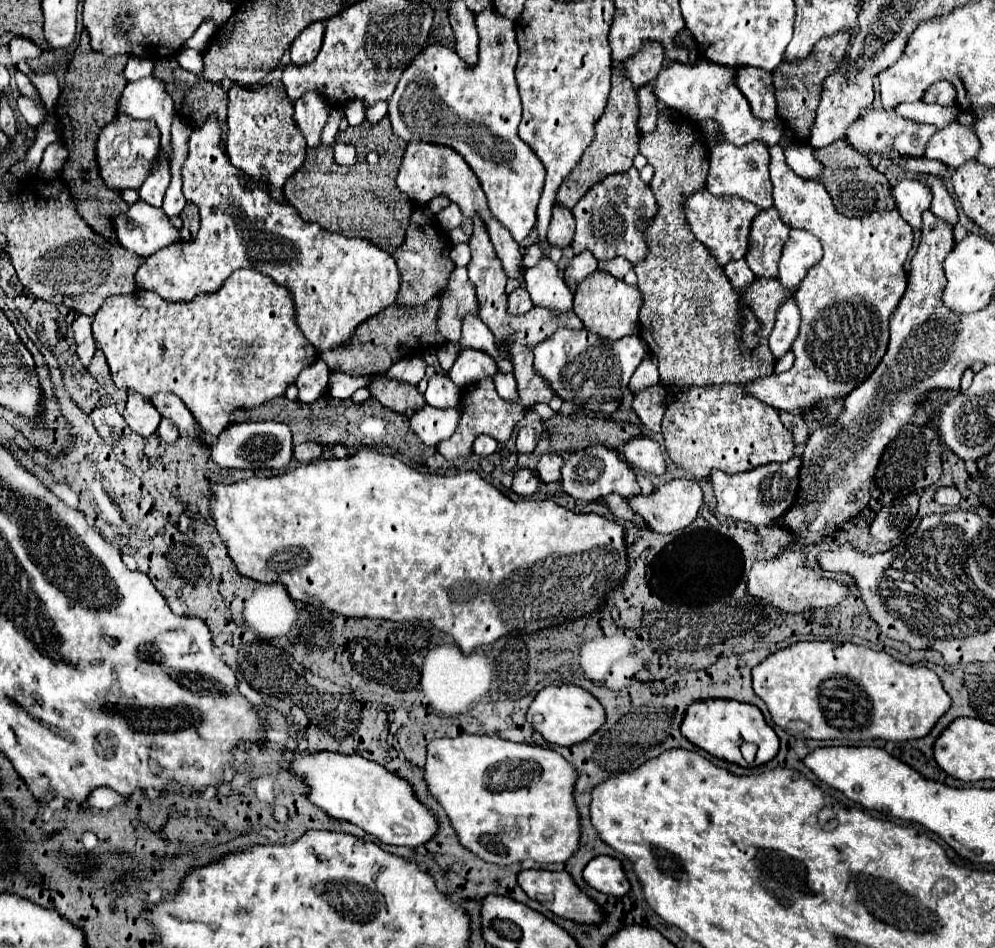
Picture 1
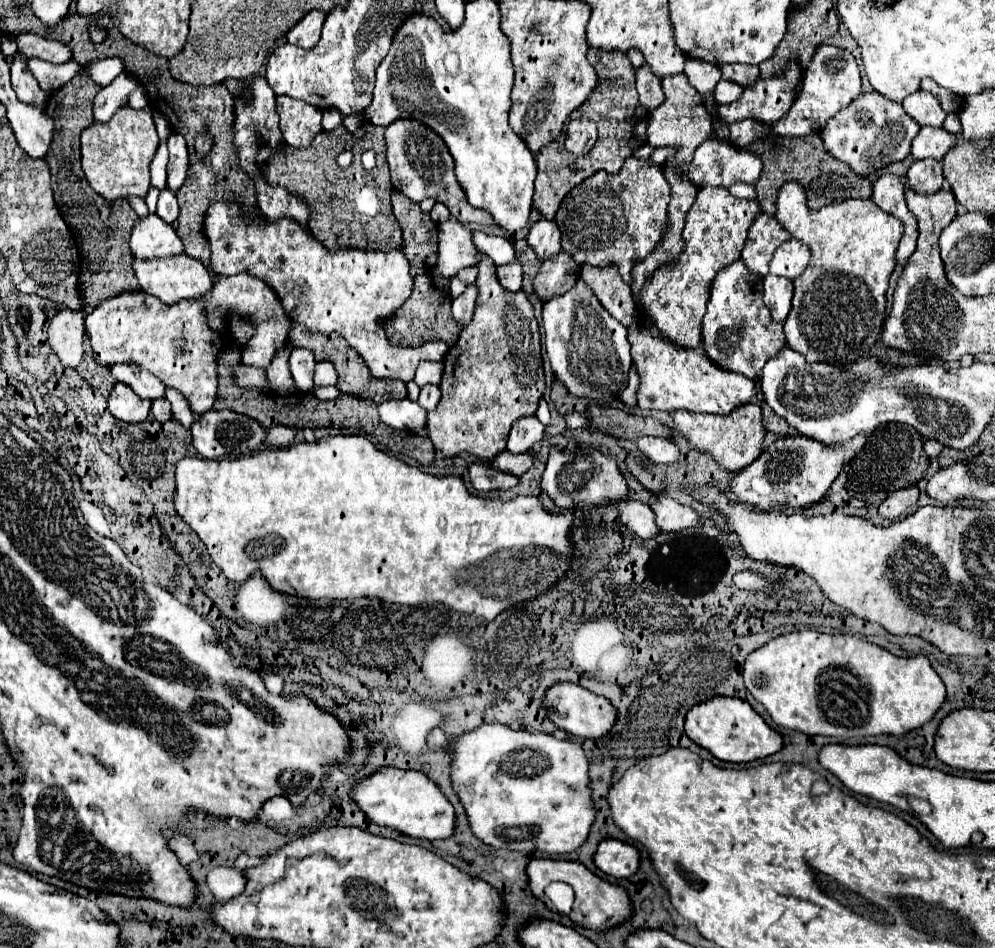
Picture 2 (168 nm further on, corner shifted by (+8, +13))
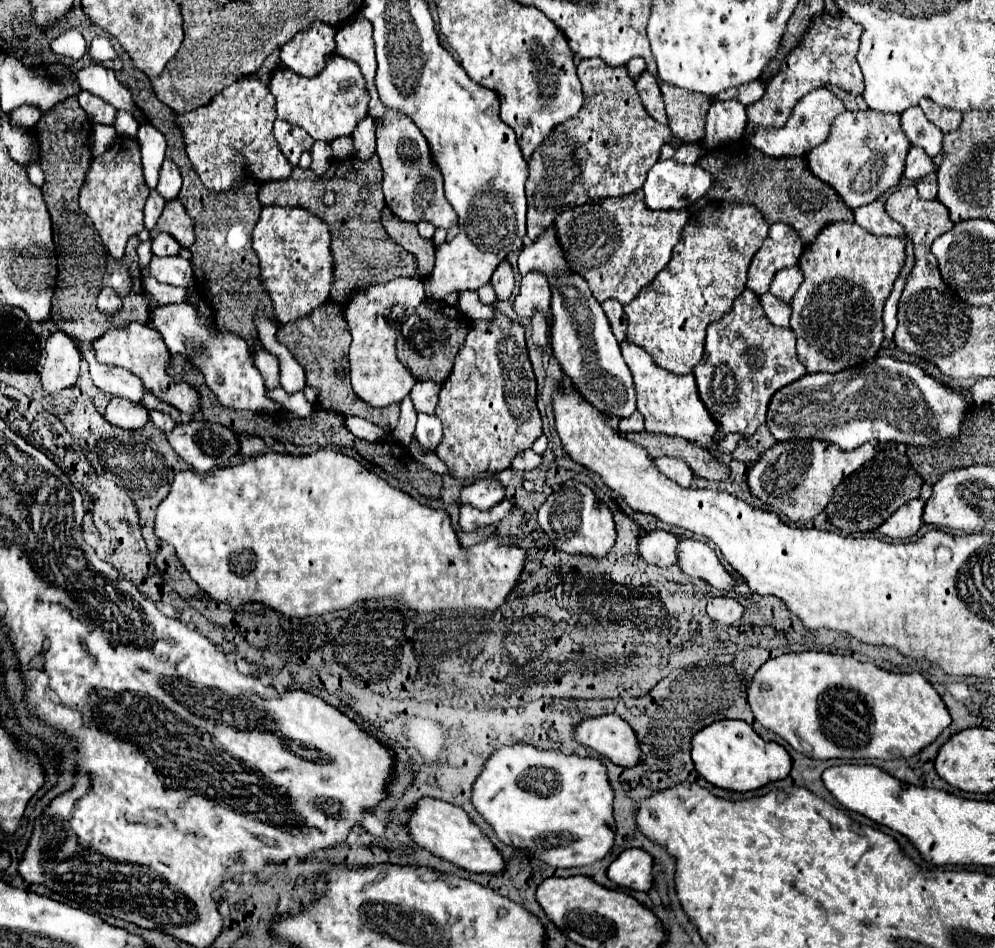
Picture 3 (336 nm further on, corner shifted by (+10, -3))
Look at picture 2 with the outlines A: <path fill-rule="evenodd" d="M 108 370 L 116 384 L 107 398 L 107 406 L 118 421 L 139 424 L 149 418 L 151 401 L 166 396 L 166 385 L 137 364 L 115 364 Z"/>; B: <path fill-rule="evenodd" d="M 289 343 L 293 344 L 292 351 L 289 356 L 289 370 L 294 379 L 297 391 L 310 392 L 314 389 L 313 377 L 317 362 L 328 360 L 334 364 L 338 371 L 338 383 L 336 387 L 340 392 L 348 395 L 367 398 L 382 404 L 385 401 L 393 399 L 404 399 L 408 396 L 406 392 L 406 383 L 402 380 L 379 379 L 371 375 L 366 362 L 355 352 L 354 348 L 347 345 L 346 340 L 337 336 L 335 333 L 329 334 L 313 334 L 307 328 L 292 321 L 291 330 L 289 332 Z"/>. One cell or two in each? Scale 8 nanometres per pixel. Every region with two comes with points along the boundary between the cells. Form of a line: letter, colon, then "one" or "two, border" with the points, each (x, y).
A: two, border (116, 381), (122, 381), (135, 393), (151, 400)
B: two, border (293, 347), (301, 346), (309, 349), (317, 361)

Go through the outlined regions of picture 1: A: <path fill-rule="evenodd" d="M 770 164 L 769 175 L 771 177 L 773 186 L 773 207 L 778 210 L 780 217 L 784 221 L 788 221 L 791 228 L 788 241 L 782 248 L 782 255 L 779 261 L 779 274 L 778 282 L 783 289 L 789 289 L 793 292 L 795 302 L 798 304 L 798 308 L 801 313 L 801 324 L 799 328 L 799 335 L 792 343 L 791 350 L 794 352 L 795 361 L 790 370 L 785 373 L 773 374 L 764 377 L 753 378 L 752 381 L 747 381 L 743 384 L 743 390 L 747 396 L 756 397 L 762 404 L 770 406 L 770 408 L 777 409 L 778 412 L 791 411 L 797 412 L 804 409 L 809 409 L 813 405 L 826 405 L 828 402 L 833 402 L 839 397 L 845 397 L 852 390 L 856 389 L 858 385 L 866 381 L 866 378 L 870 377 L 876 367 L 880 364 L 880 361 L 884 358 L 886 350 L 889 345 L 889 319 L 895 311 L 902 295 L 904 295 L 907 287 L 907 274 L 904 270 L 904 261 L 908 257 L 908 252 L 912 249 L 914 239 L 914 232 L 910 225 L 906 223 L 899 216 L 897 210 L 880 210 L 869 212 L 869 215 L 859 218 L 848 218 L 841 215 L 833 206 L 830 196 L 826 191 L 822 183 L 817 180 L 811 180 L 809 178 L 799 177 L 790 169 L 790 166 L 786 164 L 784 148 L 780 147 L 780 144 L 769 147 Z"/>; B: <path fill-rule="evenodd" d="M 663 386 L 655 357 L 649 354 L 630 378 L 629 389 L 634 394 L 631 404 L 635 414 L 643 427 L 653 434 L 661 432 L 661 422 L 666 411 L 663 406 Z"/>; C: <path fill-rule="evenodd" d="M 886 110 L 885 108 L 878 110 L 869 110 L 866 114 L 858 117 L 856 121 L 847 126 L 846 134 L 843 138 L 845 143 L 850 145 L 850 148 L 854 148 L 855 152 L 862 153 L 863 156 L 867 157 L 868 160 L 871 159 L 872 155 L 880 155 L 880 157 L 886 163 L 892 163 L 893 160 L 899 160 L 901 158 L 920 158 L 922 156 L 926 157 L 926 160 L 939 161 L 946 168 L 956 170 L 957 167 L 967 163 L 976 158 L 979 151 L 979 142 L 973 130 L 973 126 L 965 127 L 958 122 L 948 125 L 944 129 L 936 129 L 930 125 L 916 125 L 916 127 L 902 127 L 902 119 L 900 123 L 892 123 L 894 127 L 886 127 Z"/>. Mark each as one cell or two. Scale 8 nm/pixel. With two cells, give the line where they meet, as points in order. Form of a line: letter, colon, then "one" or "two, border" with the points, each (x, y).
A: two, border (791, 229), (802, 228), (811, 232), (819, 240), (822, 249), (821, 258), (793, 292)
B: two, border (660, 384), (658, 383), (634, 394)
C: two, border (936, 129), (925, 143), (924, 155)

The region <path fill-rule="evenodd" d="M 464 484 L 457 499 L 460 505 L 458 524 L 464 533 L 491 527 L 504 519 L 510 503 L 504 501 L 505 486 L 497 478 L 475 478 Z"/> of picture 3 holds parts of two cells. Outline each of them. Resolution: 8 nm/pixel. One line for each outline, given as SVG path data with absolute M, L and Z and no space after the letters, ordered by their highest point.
M495 477L475 478L464 484L460 498L457 499L460 507L468 504L477 510L486 511L502 502L505 497L505 486Z
M502 500L490 510L482 511L468 506L468 504L460 507L458 520L459 527L464 533L476 532L479 529L491 527L494 523L502 521L510 509L509 500Z

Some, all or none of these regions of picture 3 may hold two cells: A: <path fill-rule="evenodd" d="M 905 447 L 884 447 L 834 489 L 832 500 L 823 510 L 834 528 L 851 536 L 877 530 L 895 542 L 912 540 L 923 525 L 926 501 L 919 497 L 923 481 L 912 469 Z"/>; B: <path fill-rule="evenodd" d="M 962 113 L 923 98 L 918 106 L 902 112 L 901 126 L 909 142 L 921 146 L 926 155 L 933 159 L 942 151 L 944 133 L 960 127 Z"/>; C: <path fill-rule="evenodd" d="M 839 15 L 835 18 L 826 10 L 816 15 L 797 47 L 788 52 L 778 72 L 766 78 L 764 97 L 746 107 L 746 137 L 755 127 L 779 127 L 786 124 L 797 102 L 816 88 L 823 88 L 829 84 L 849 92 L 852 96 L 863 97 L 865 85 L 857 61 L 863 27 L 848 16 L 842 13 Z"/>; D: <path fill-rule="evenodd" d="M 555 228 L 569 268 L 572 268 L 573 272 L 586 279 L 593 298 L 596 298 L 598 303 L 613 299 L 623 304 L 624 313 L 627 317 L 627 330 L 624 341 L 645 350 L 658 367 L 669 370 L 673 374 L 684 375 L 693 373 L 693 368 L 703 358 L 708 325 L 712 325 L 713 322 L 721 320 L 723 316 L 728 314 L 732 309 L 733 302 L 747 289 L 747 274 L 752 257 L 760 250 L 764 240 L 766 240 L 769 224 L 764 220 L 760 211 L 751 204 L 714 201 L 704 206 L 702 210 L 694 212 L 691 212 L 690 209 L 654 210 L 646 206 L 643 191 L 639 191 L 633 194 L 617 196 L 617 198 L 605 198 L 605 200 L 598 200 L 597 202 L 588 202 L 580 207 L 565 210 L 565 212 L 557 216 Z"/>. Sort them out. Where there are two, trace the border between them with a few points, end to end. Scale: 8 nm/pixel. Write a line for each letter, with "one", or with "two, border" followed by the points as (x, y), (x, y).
A: two, border (918, 497), (900, 505), (877, 529)
B: two, border (918, 105), (925, 117), (943, 133)
C: one
D: two, border (692, 212), (680, 232), (669, 260), (646, 286), (623, 305)

